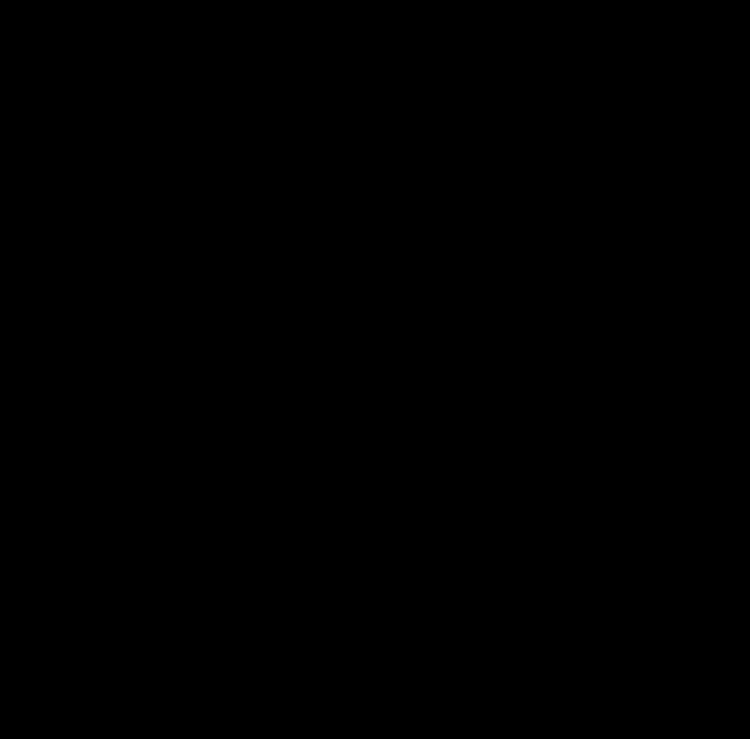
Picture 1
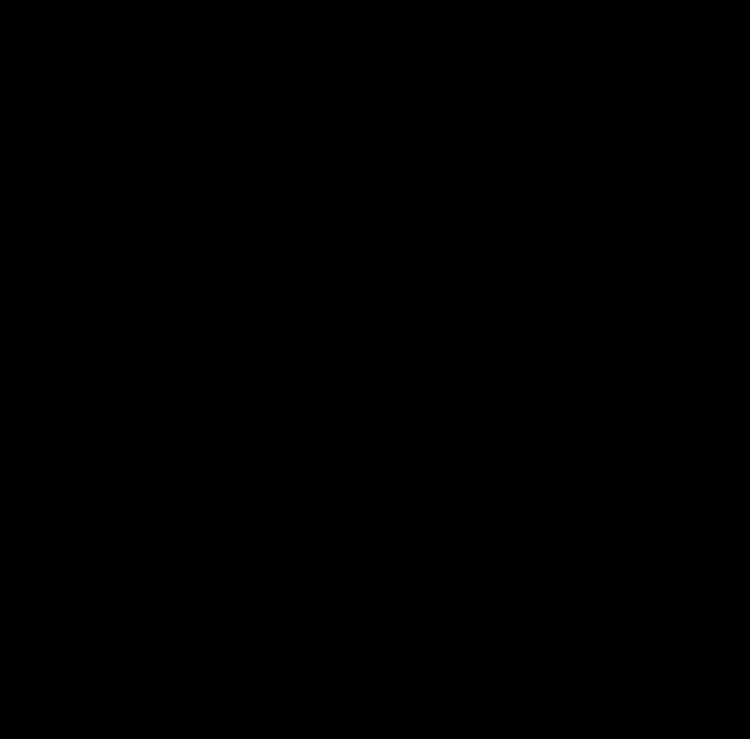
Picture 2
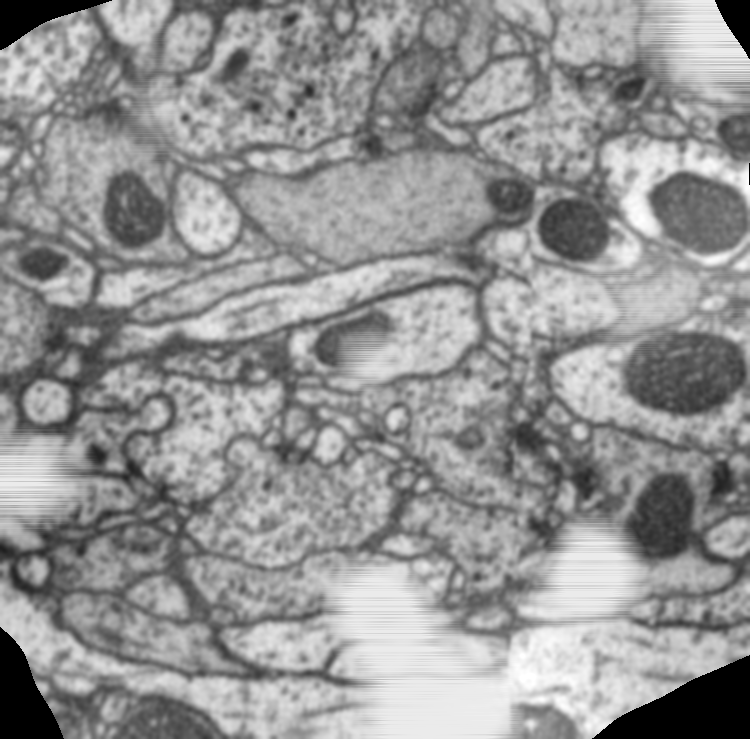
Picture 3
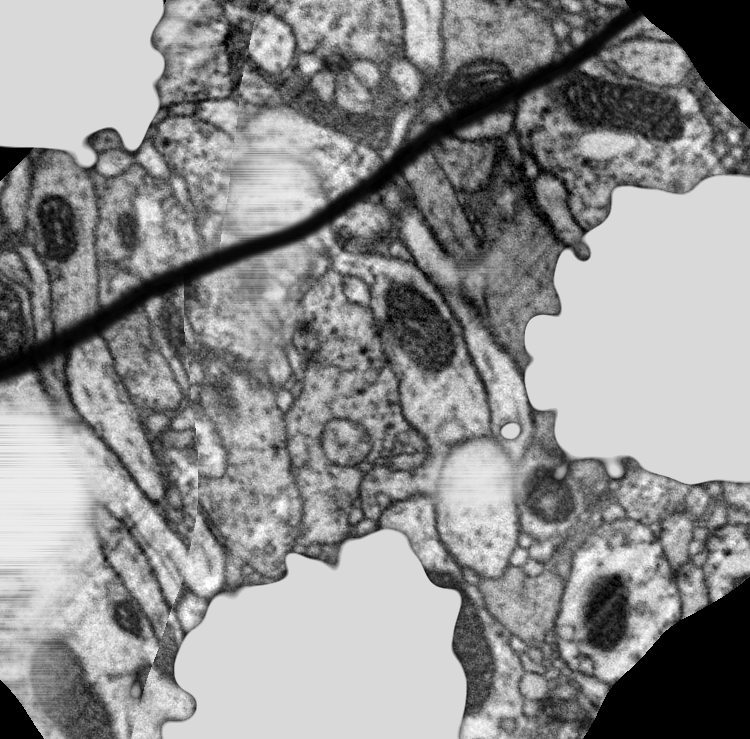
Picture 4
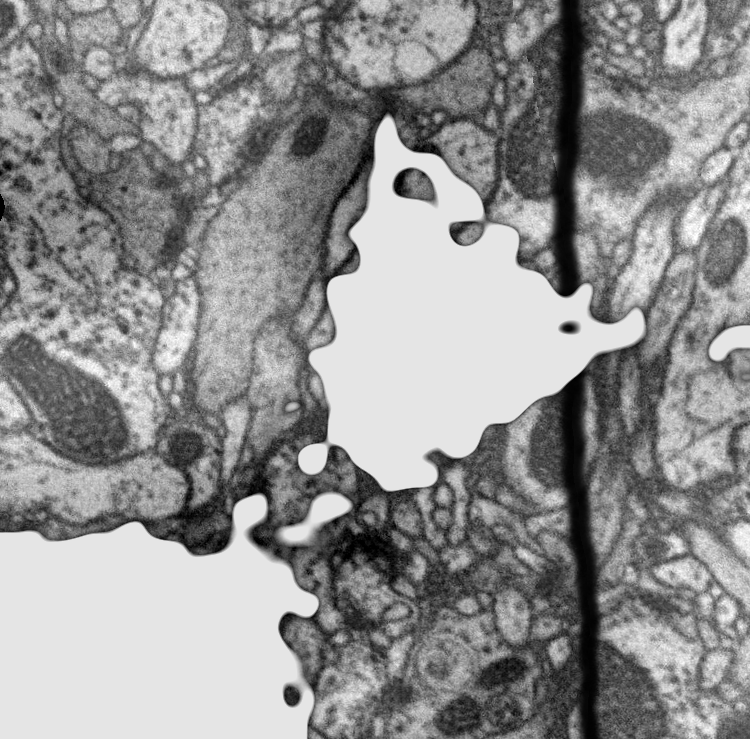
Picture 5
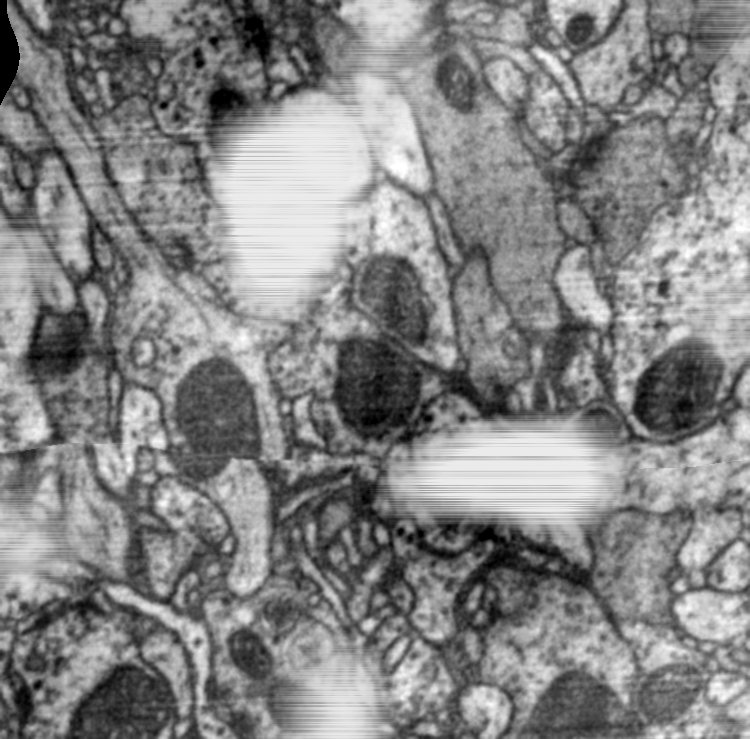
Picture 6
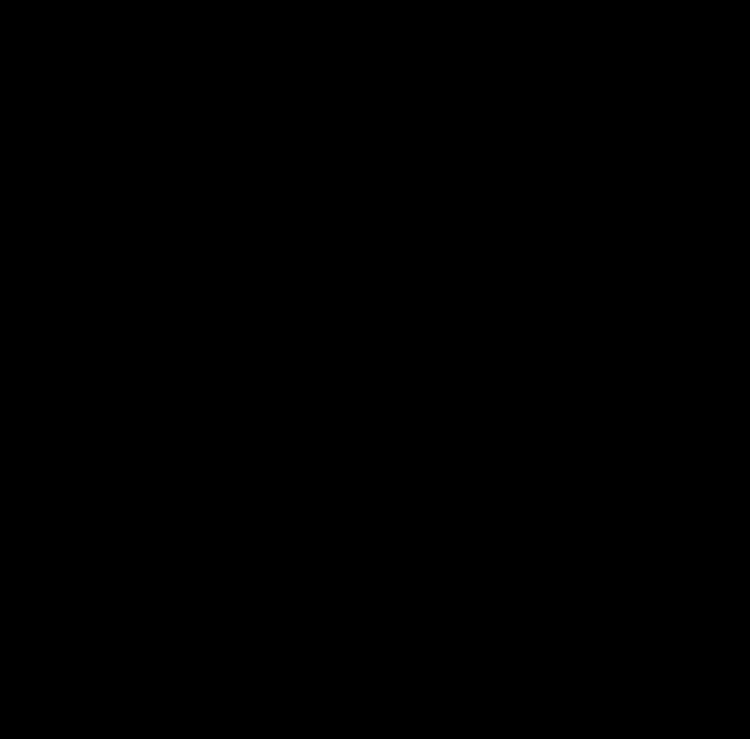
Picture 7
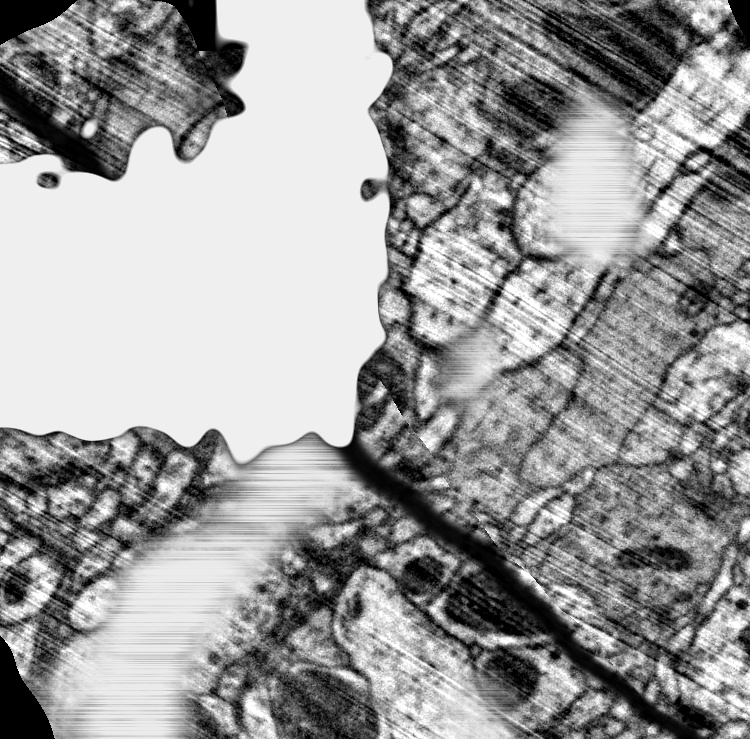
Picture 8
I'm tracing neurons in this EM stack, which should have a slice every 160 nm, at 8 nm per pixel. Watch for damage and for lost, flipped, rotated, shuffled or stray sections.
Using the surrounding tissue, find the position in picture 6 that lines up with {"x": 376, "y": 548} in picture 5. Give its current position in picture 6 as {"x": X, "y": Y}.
{"x": 374, "y": 528}

